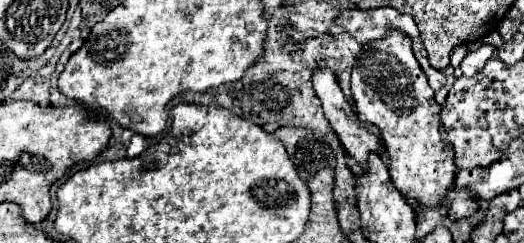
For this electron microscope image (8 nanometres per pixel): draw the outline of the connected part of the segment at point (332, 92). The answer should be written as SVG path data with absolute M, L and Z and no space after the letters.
M316 67L316 71L312 71L312 85L314 85L314 91L316 91L316 97L322 101L322 109L324 109L324 115L328 119L328 123L332 125L332 129L336 131L338 139L342 141L342 145L346 147L346 151L360 163L364 165L364 159L368 159L368 151L376 151L376 153L382 153L382 143L380 143L380 131L376 125L372 123L364 123L356 117L356 113L352 111L350 103L346 101L344 93L340 91L340 85L338 85L338 79L334 75L334 71L326 69L326 67Z

